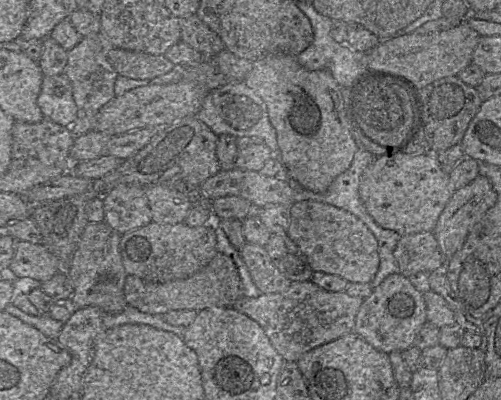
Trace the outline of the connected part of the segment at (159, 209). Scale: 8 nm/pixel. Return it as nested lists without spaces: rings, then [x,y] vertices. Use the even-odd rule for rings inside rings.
[[[143,187],[152,214],[152,222],[160,224],[183,223],[191,209],[184,194],[175,188]]]

